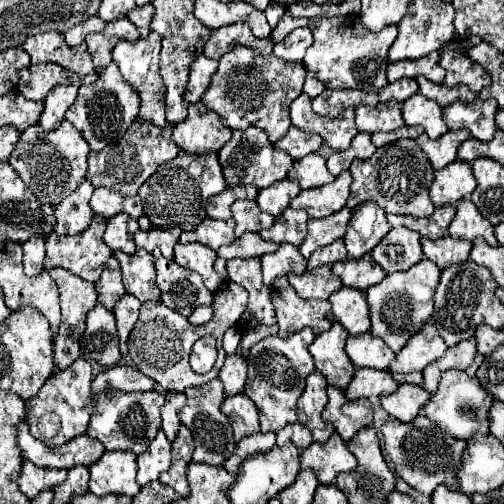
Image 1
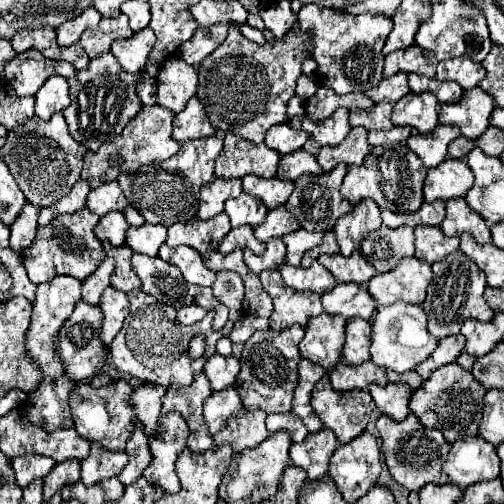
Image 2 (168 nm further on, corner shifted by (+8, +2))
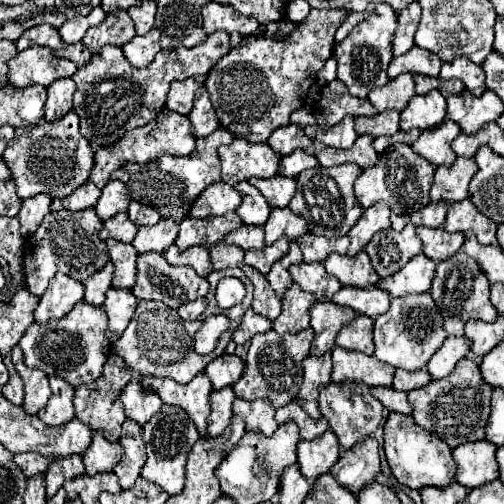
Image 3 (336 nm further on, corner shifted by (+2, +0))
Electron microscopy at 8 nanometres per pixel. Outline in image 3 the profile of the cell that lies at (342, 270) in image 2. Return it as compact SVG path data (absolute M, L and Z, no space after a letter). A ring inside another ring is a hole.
M360 251L356 257L328 255L328 259L324 261L324 267L330 275L338 277L342 285L366 287L366 285L378 283L378 275L364 251Z

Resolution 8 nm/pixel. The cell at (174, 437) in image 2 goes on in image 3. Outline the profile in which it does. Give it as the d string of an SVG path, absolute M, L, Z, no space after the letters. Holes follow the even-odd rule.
M162 405L162 409L148 421L148 425L142 425L142 439L146 443L148 461L142 467L142 477L150 479L152 483L160 485L166 493L176 495L184 487L186 479L186 459L192 449L192 445L200 439L200 433L184 409L176 405Z

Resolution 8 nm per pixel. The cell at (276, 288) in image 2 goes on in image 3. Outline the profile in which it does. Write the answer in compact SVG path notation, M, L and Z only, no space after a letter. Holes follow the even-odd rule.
M292 285L286 291L286 297L282 301L282 313L278 315L278 319L274 319L272 329L280 335L294 335L300 333L302 329L310 327L310 317L308 317L308 309L314 303L314 295L302 291L298 285Z

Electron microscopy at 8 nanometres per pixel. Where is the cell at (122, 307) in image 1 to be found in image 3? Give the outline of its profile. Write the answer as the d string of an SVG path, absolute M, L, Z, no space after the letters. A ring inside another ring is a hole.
M110 289L106 293L106 301L104 301L104 311L108 313L108 331L106 337L110 339L110 343L118 341L118 337L124 333L124 329L128 327L134 311L136 311L138 299L126 291L126 289Z

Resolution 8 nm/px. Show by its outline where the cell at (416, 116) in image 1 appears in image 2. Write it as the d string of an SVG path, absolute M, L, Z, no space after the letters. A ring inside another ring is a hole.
M408 93L392 109L394 125L410 125L418 133L428 133L438 125L438 101L432 93Z

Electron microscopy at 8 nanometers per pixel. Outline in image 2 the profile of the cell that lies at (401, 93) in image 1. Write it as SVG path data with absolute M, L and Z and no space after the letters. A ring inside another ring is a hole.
M396 73L388 79L382 79L378 87L372 87L366 91L366 95L374 101L374 103L380 103L380 101L392 101L396 103L398 99L402 99L406 93L410 93L410 87L408 87L408 81L406 81L406 73Z

